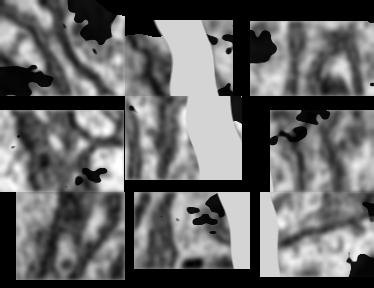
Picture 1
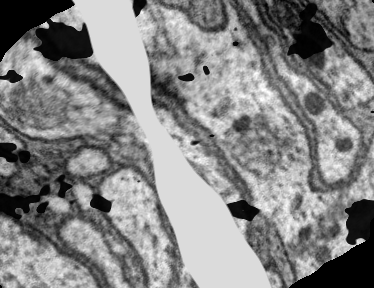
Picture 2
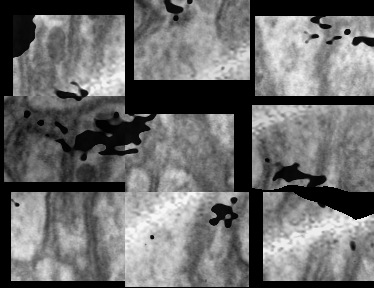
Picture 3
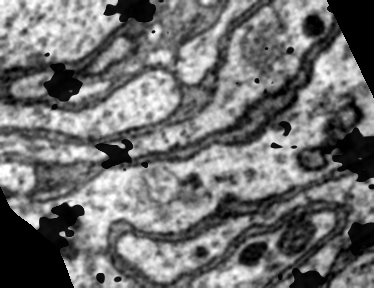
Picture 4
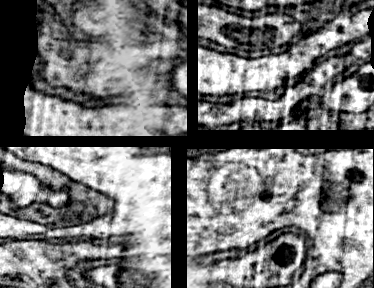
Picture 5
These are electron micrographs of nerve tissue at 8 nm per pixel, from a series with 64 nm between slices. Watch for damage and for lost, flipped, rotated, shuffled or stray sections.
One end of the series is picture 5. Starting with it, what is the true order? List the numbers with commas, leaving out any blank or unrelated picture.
5, 3, 2, 4, 1

